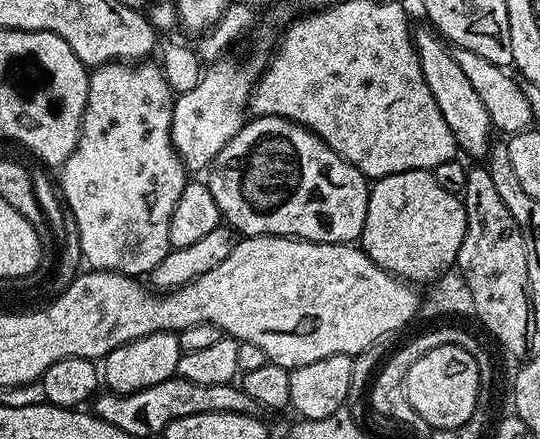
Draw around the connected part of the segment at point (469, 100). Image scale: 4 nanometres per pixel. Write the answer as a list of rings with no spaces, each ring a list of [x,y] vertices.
[[[415,29],[412,37],[414,39],[414,51],[418,53],[420,60],[420,72],[424,72],[424,84],[428,84],[428,92],[432,92],[432,100],[436,100],[436,108],[440,108],[440,116],[444,116],[448,128],[452,128],[454,145],[459,151],[462,150],[470,160],[482,160],[490,152],[492,145],[492,127],[488,108],[484,108],[484,100],[476,96],[476,88],[464,76],[460,64],[456,64],[451,49],[447,43],[433,29]]]

